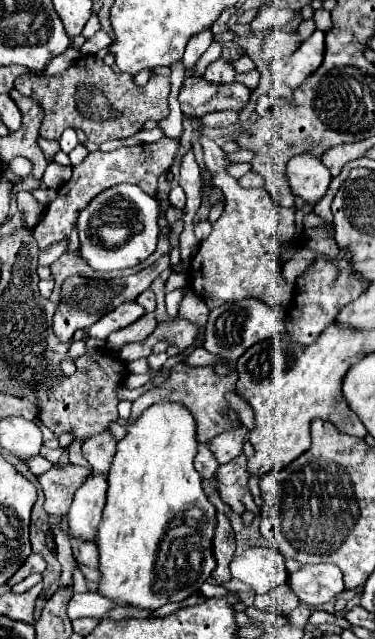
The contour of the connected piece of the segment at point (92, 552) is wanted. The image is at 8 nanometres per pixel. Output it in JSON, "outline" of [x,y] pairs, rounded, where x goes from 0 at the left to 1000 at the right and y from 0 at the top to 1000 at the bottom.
{"outline":[[[189,844],[189,847],[195,847],[195,869],[205,881],[259,890],[259,853],[216,847],[216,844]]]}

